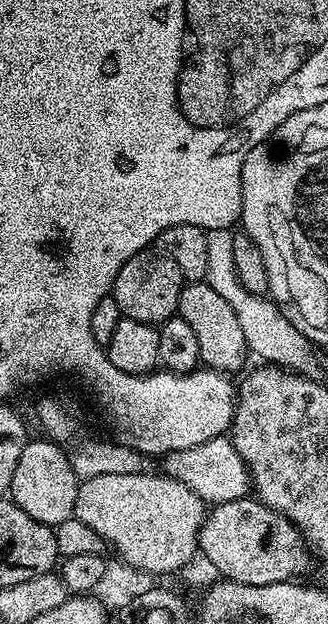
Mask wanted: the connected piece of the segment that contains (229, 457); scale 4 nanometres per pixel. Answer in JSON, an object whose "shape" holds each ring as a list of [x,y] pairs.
{"shape":[[[227,435],[210,438],[210,442],[202,442],[200,446],[169,452],[163,457],[162,463],[168,467],[165,468],[167,475],[194,490],[194,494],[203,498],[205,505],[215,506],[231,500],[243,500],[249,495],[248,467]]]}

